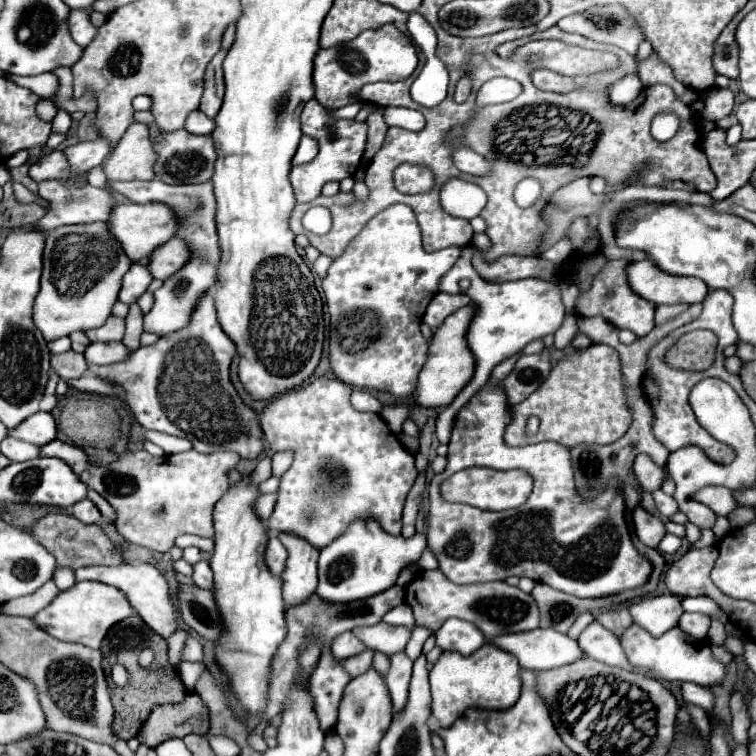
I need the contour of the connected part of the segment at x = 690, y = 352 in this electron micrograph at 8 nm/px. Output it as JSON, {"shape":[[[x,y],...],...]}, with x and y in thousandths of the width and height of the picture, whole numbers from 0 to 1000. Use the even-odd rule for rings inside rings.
{"shape":[[[940,438],[906,440],[885,459],[880,480],[903,491],[933,491],[943,483],[948,462],[948,446]],[[919,475],[919,478],[917,478]]]}

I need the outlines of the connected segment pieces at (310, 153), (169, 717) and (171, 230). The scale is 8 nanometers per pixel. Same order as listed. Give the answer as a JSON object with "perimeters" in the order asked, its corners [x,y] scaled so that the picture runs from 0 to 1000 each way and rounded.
{"perimeters":[[[[401,179],[398,181],[398,189],[396,189],[396,197],[388,208],[388,218],[398,218],[398,216],[409,216],[417,205],[419,205],[422,194],[419,194],[419,187],[414,181],[406,181]]],[[[250,917],[237,933],[213,933],[205,935],[197,951],[187,959],[181,978],[189,985],[205,988],[229,975],[245,975],[250,970],[271,972],[276,962],[276,943],[271,956],[271,933],[263,919]]],[[[213,269],[152,271],[149,279],[147,279],[147,287],[142,292],[142,300],[144,300],[144,308],[149,308],[149,313],[160,321],[165,337],[171,337],[173,345],[184,345],[189,340],[197,340],[197,335],[205,327],[229,316],[231,308],[234,308],[234,292],[231,292],[229,279],[221,271],[213,271]]]]}

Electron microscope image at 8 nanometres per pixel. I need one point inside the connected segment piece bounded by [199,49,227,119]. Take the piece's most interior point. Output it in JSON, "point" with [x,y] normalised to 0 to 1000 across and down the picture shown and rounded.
{"point":[282,126]}

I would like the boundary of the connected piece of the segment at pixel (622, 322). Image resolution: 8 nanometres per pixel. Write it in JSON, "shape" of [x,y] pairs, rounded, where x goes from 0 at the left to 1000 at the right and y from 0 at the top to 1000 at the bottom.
{"shape":[[[803,343],[800,353],[787,364],[782,380],[776,385],[769,385],[763,393],[763,417],[769,419],[798,419],[808,430],[819,435],[829,435],[840,440],[843,446],[856,443],[866,433],[866,403],[856,396],[848,396],[848,390],[837,390],[832,385],[832,372],[827,369],[827,358],[832,353],[832,343]]]}

